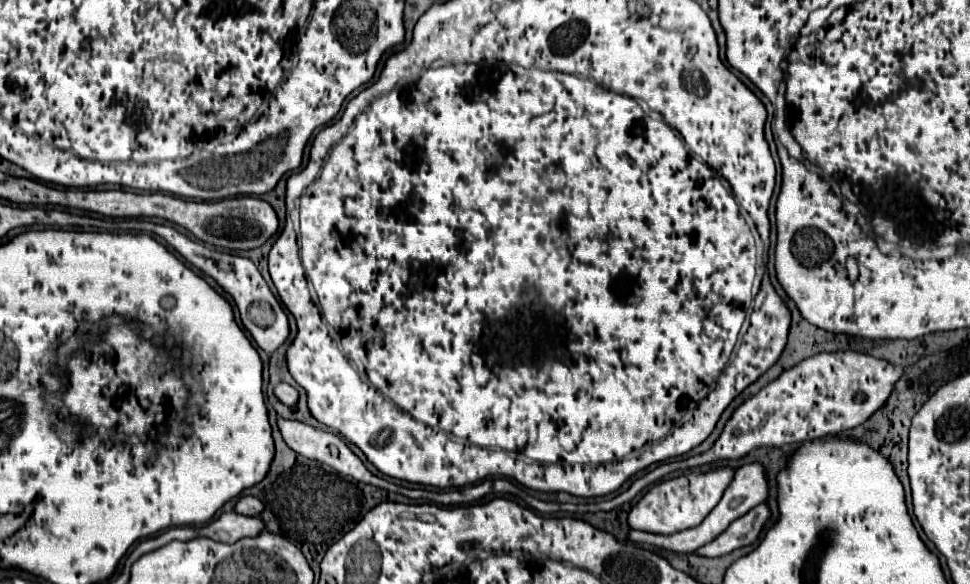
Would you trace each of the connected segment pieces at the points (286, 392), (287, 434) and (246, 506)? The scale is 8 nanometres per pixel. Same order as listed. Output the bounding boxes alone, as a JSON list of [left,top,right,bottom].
[[274,384,298,406],[278,418,382,482],[234,496,264,516]]

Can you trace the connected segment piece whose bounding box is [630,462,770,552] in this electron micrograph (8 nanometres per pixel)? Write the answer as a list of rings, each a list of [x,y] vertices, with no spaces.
[[[750,462],[744,464],[736,470],[736,476],[730,484],[730,488],[724,492],[722,500],[716,504],[716,508],[704,518],[702,524],[676,532],[676,534],[652,534],[652,532],[642,532],[642,530],[630,530],[630,540],[632,542],[640,542],[640,544],[650,544],[650,546],[658,546],[664,550],[672,550],[672,552],[696,552],[698,548],[710,544],[712,540],[716,540],[726,528],[728,524],[732,524],[736,518],[744,516],[750,508],[758,506],[760,502],[764,502],[768,498],[770,486],[768,486],[768,478],[766,478],[766,468],[760,462]]]

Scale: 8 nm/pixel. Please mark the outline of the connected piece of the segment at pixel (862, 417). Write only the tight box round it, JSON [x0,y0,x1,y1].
[620,352,902,506]

